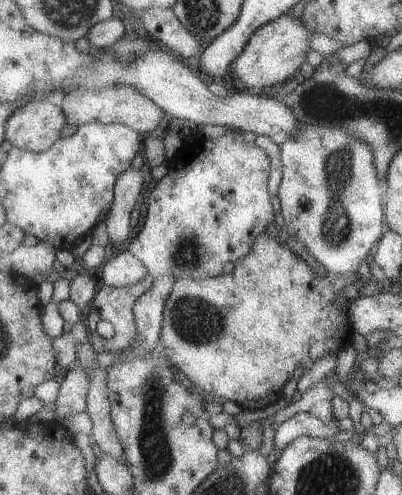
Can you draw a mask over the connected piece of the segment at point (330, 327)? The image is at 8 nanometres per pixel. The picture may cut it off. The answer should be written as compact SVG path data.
M261 234L253 249L235 263L230 274L200 280L176 280L164 307L160 345L178 372L185 375L194 388L211 393L215 400L234 401L245 410L263 409L283 398L283 387L297 367L302 365L309 369L321 357L337 356L351 347L356 330L348 313L350 304L343 305L339 299L345 289L361 285L357 273L337 275L326 271L325 275L316 275L314 270L312 273L305 259L293 253L286 244Z

